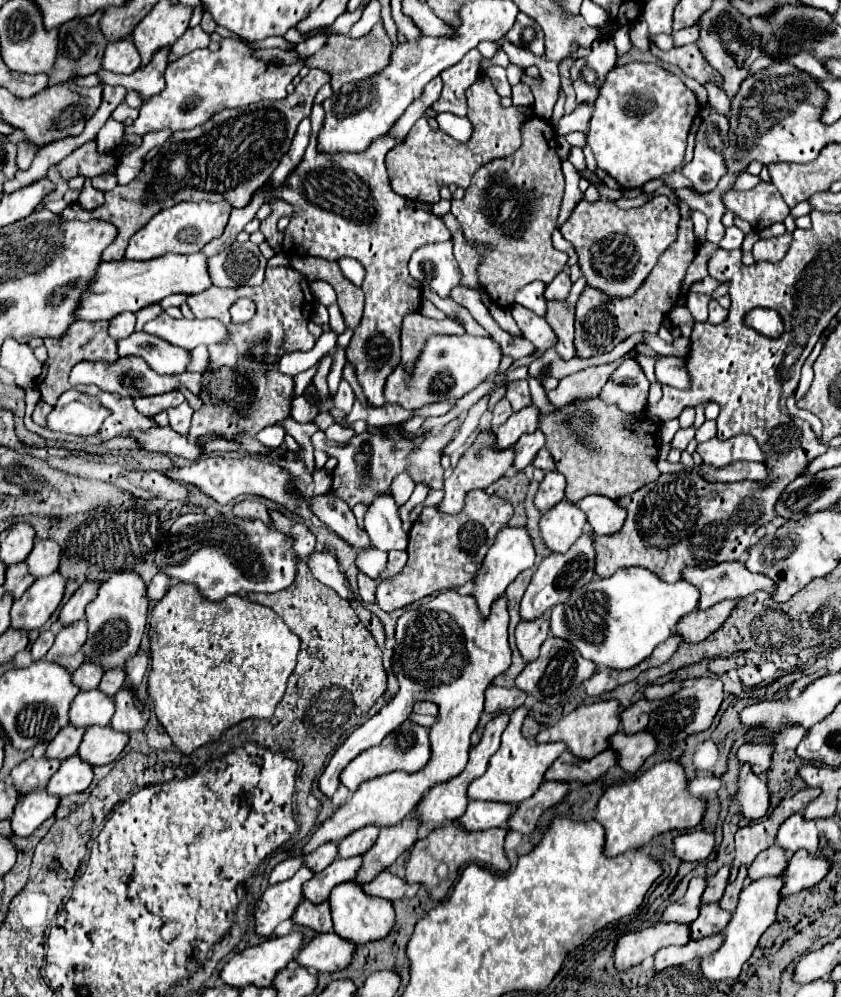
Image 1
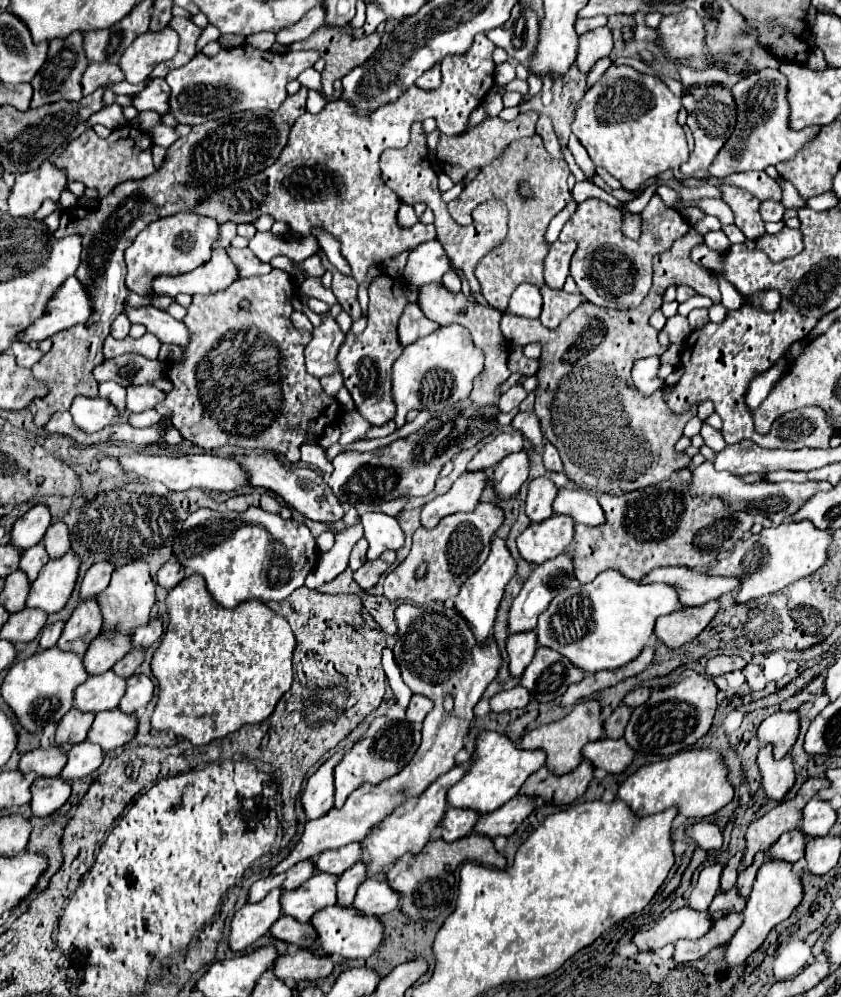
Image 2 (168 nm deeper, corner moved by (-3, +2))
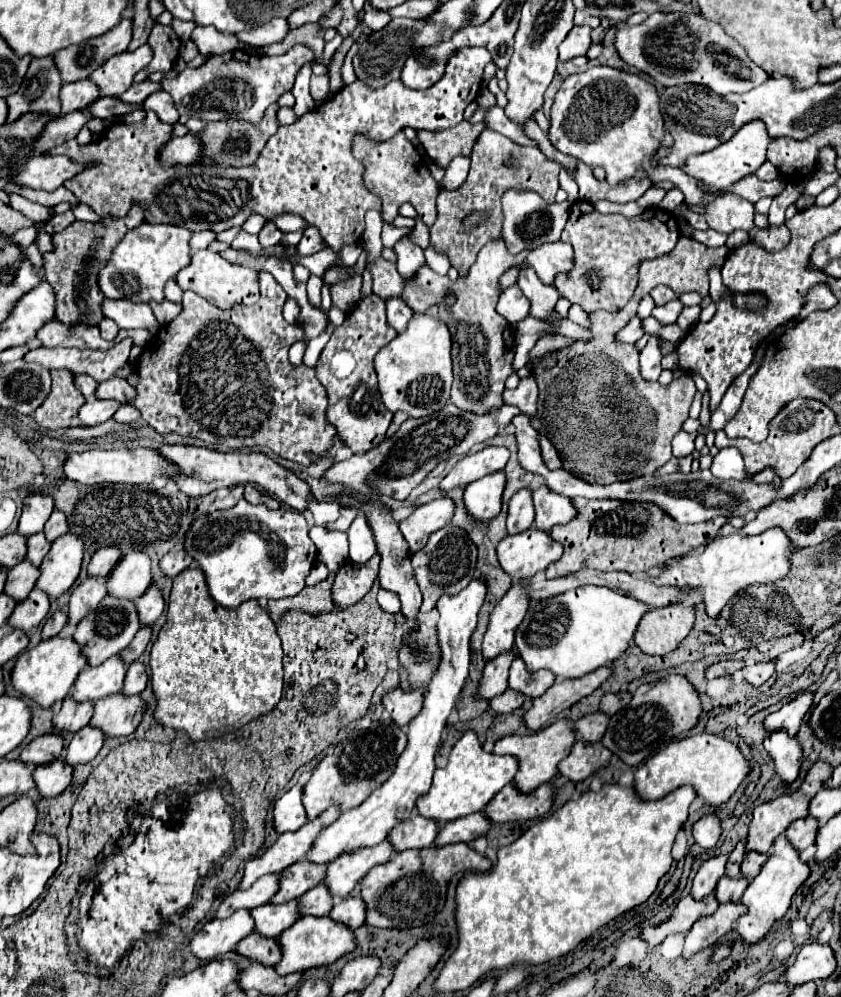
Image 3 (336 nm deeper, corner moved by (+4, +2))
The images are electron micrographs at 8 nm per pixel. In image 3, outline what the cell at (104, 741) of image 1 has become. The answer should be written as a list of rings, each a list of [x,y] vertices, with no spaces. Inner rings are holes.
[[[113,694],[95,704],[91,726],[105,730],[105,736],[129,736],[141,722],[143,702],[139,696]]]

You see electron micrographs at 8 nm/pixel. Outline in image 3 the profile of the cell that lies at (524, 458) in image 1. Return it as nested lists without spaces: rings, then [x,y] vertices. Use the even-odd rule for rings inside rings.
[[[497,470],[495,474],[487,474],[487,478],[479,478],[465,488],[465,506],[469,514],[477,520],[491,520],[501,512],[501,496],[505,490],[505,470]]]

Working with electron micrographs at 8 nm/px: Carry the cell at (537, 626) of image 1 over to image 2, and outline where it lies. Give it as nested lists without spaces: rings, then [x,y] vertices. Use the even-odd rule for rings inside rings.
[[[534,632],[508,636],[506,652],[508,652],[508,670],[510,670],[510,676],[518,678],[524,672],[524,668],[530,664],[530,658],[534,658],[534,652],[536,652]]]

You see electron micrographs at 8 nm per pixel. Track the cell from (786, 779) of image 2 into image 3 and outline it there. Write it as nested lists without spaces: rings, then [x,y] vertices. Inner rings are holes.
[[[779,730],[773,734],[767,734],[763,740],[765,752],[771,756],[775,764],[775,774],[781,778],[783,784],[791,784],[801,768],[801,748],[795,738],[787,736],[787,732]]]

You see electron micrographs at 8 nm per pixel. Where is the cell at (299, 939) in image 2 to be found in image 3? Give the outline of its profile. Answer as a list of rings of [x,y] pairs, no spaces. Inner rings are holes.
[[[255,932],[237,944],[237,952],[267,966],[277,964],[281,958],[277,938],[263,938],[263,934],[255,934]]]

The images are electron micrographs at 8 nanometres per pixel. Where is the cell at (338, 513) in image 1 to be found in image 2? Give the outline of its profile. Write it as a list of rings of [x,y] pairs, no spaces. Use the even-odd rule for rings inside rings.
[[[234,454],[230,456],[232,460],[236,460],[240,464],[240,468],[248,474],[248,484],[254,488],[266,488],[276,492],[278,496],[282,496],[282,500],[292,506],[294,510],[298,510],[302,516],[316,520],[316,522],[336,522],[342,520],[344,512],[340,502],[336,500],[336,496],[332,494],[330,486],[320,478],[318,472],[306,468],[306,466],[288,466],[284,462],[280,462],[274,454]]]

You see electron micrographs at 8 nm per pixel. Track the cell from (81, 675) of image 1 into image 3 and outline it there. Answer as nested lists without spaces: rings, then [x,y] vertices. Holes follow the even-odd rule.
[[[105,596],[103,602],[77,624],[73,638],[79,644],[79,648],[83,650],[83,656],[87,658],[89,666],[99,666],[105,660],[109,660],[111,656],[119,654],[123,648],[127,648],[137,630],[139,630],[139,620],[137,620],[135,604],[131,600]]]

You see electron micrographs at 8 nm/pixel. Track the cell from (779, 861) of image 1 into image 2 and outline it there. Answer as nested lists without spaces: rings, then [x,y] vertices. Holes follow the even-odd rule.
[[[798,828],[798,830],[782,834],[782,838],[770,848],[770,856],[782,858],[782,860],[794,864],[804,856],[804,848],[806,848],[806,836]]]

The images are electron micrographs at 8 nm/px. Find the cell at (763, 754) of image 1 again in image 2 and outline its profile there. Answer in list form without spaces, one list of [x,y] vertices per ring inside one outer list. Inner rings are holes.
[[[776,712],[768,716],[758,728],[760,744],[774,744],[774,756],[782,758],[794,746],[800,732],[800,714],[792,712]]]

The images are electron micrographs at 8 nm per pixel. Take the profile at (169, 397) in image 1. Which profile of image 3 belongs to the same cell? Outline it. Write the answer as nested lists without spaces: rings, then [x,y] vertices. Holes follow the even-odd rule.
[[[111,378],[99,384],[95,398],[109,398],[121,404],[129,404],[129,400],[135,398],[135,388],[125,378]]]

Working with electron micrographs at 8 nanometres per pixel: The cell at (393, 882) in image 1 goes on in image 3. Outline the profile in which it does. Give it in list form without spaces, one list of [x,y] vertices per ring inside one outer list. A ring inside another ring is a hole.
[[[347,896],[335,902],[333,910],[329,912],[329,916],[335,922],[341,922],[349,928],[359,928],[365,924],[365,916],[367,916],[367,908],[363,906],[363,900],[359,896]]]

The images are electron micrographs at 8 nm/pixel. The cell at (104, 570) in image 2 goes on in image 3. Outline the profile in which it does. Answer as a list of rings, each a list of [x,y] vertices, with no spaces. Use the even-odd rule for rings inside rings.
[[[117,548],[99,550],[91,558],[91,562],[87,566],[87,576],[103,576],[103,578],[107,578],[111,574],[111,570],[115,568],[115,564],[119,562],[119,558],[121,558],[121,552]]]

